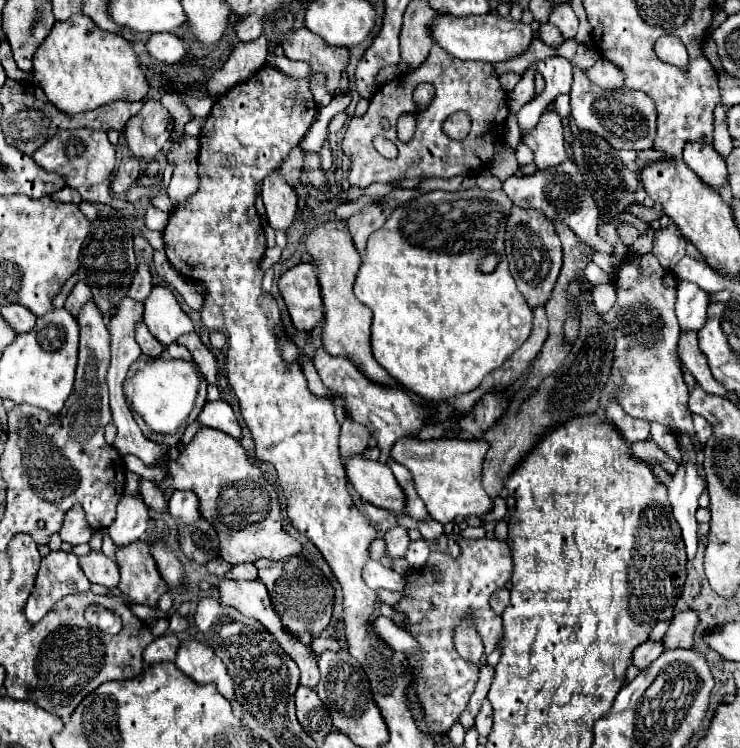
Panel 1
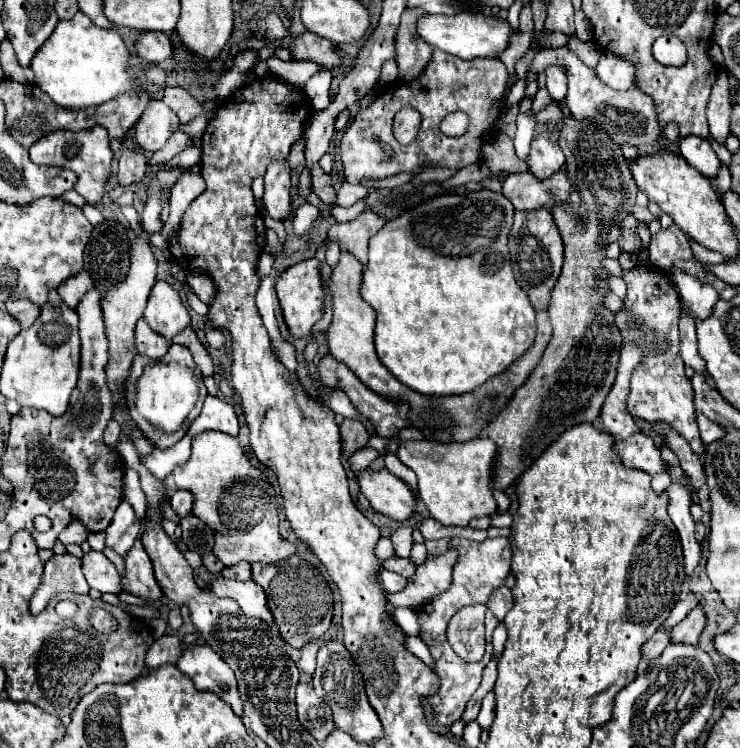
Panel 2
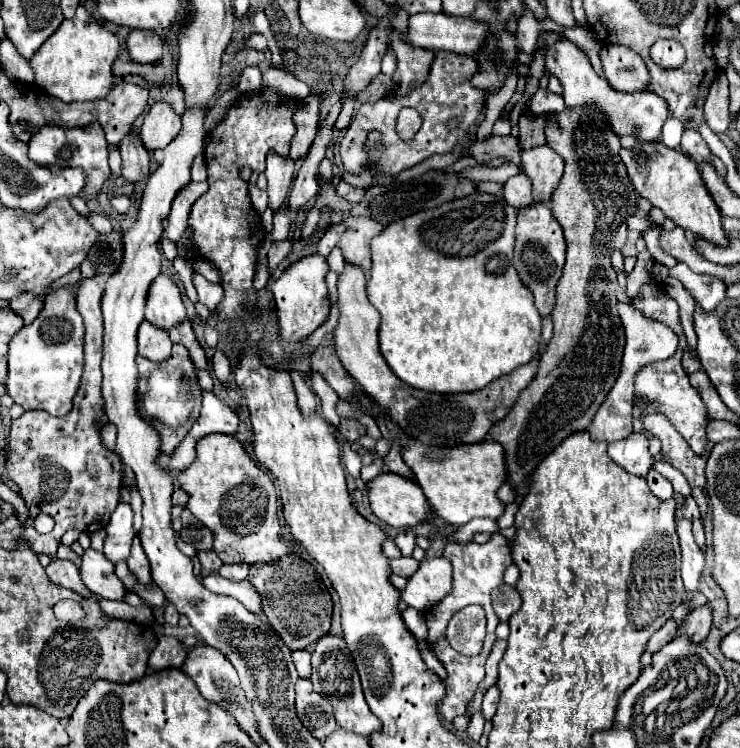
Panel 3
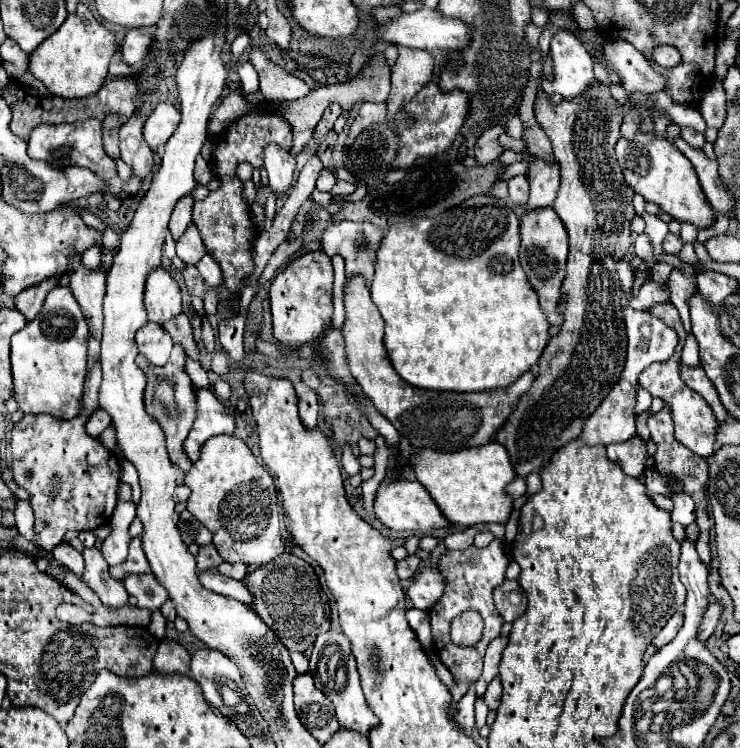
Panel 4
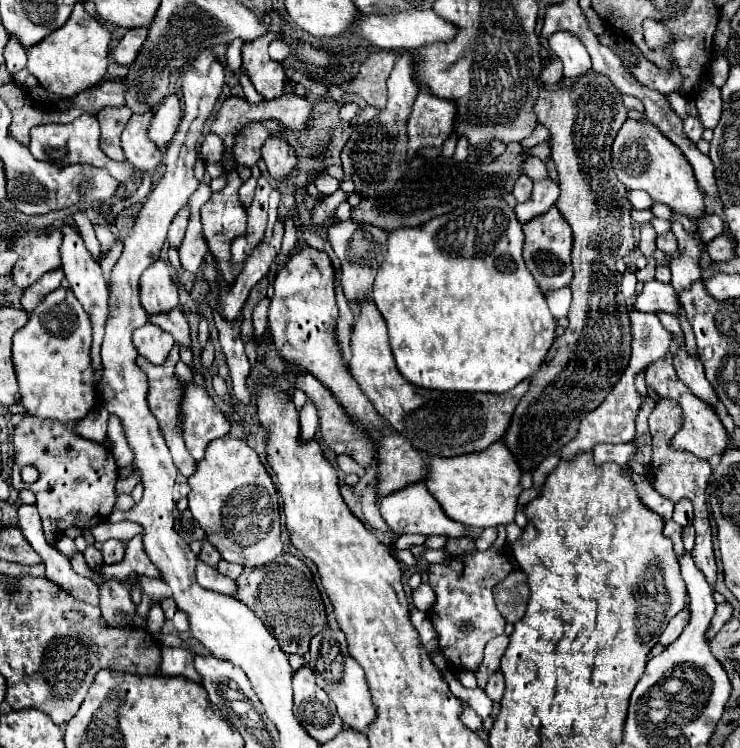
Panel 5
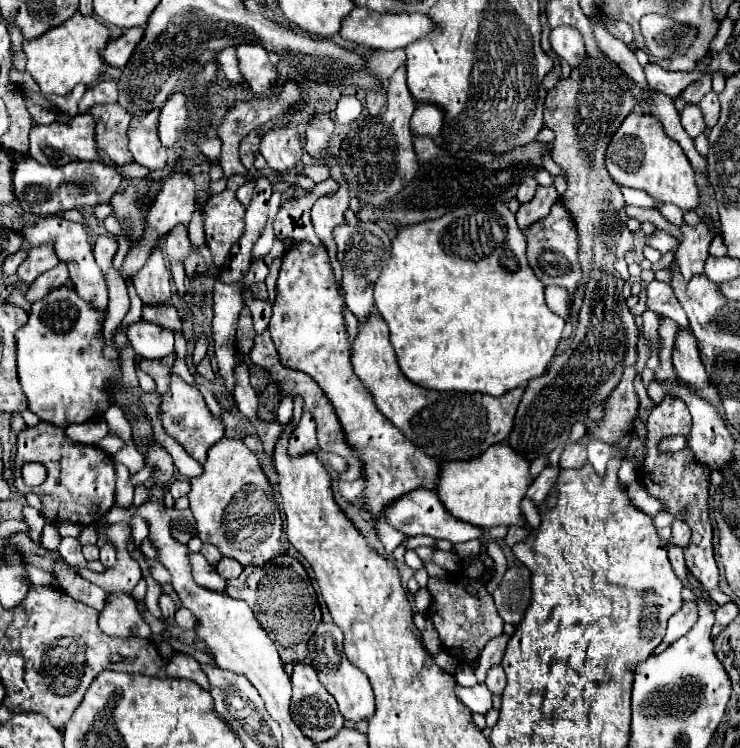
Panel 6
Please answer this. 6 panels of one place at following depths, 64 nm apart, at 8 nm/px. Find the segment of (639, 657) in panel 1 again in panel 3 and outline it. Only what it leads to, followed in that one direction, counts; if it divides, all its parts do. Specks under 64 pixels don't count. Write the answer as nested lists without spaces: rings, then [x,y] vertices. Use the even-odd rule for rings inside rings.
[[[670,618],[650,640],[648,640],[648,646],[646,646],[646,650],[650,650],[650,652],[658,652],[664,644],[668,644],[674,636],[676,636],[676,632],[678,632],[678,626],[680,626],[680,622],[678,620],[674,620],[674,618]]]

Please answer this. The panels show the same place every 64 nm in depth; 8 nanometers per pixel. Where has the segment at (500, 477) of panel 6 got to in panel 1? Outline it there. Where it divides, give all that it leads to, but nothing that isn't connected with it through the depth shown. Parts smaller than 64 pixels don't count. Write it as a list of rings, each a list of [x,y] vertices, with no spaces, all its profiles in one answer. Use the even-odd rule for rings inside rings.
[[[404,436],[400,438],[390,456],[406,466],[416,484],[416,492],[426,504],[428,514],[440,522],[448,524],[468,516],[482,516],[494,508],[492,498],[482,488],[482,462],[488,452],[488,444],[484,440],[464,440],[464,438],[432,438],[418,440]]]

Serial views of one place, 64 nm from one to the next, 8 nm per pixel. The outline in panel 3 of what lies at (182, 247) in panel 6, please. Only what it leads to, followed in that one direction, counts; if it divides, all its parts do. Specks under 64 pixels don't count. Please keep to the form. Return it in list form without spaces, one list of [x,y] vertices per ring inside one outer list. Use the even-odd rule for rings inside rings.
[[[192,182],[188,184],[188,188],[184,188],[184,192],[180,192],[180,196],[176,196],[176,200],[172,202],[172,210],[168,216],[168,226],[166,226],[166,236],[172,242],[178,242],[180,236],[184,234],[184,230],[188,228],[188,216],[190,216],[190,208],[196,202],[198,196],[202,196],[208,190],[206,182]]]

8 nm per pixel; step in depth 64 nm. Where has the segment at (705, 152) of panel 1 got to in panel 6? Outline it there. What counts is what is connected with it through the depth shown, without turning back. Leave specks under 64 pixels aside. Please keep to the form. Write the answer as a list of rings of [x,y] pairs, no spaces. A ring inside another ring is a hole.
[[[688,104],[688,106],[684,106],[684,108],[680,110],[680,122],[684,124],[684,130],[686,130],[692,138],[696,138],[698,134],[702,134],[704,128],[706,128],[704,116],[702,116],[702,112],[700,112],[700,108],[698,108],[696,104]]]

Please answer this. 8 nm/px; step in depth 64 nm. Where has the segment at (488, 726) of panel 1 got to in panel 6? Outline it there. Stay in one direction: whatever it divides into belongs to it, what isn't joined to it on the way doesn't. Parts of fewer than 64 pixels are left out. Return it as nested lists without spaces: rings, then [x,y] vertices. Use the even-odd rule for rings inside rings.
[[[492,666],[492,668],[488,670],[486,686],[490,688],[492,694],[502,694],[502,690],[504,690],[504,686],[506,686],[506,674],[504,674],[502,666]]]

